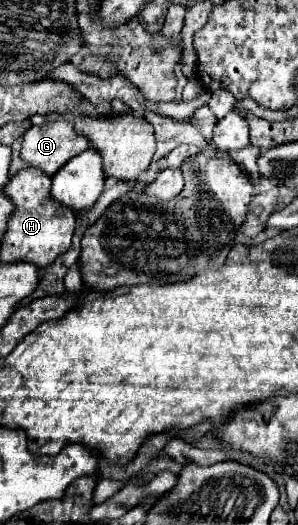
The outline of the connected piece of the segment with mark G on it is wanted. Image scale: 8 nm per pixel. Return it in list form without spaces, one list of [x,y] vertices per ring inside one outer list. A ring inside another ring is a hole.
[[[48,120],[42,126],[30,126],[24,134],[20,158],[34,168],[54,176],[68,160],[88,148],[88,138],[78,134],[66,120]]]

